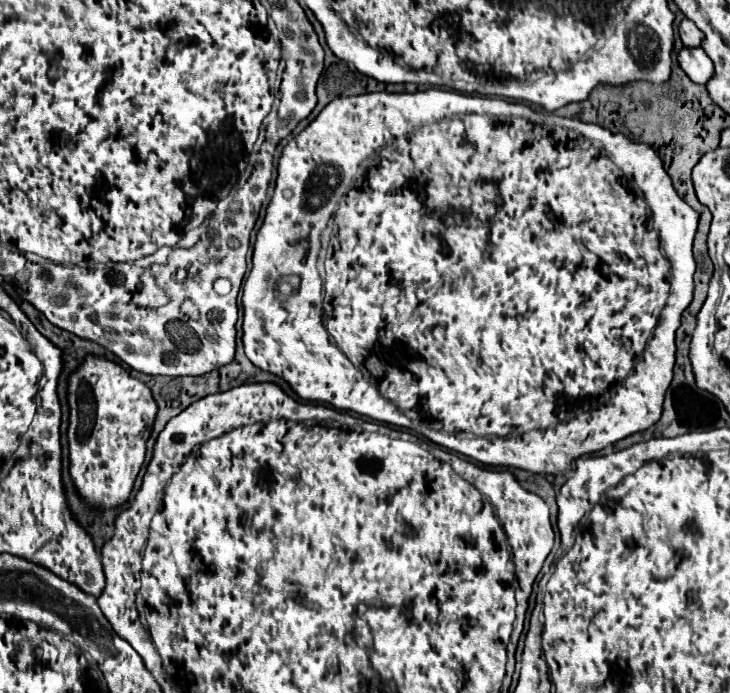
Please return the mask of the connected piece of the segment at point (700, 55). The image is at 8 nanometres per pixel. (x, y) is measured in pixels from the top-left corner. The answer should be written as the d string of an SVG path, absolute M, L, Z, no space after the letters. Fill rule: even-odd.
M684 48L678 54L678 62L688 78L696 84L706 84L714 76L714 64L702 48Z

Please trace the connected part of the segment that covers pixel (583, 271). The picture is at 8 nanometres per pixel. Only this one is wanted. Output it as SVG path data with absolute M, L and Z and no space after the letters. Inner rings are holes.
M431 87L424 90L418 90L414 93L404 92L404 94L388 94L388 92L372 92L372 94L362 94L362 96L344 96L344 98L336 98L332 100L320 114L318 118L306 128L302 130L298 136L292 136L290 140L286 140L286 146L284 146L284 152L282 152L282 158L278 162L278 180L276 180L276 188L274 188L274 196L266 208L266 218L264 218L264 224L262 228L258 230L258 236L256 236L256 244L254 244L254 252L252 252L252 270L250 270L250 276L248 280L244 282L244 288L242 288L242 314L244 314L244 324L242 324L242 330L244 330L244 352L246 356L250 358L250 362L254 366L258 366L260 370L266 370L270 374L276 374L280 376L282 380L288 382L288 386L302 398L302 400L308 400L308 402L326 402L338 410L348 410L348 412L356 412L360 416L368 416L372 420L378 420L378 422L386 422L386 424L394 424L394 426L400 426L400 428L410 428L410 430L416 430L418 434L426 436L428 440L432 440L434 444L438 446L444 446L452 452L458 452L458 454L464 454L484 466L506 466L512 468L520 468L520 470L526 470L526 472L532 472L532 474L564 474L566 470L570 470L572 462L584 454L594 454L594 452L600 452L604 450L606 446L630 436L630 434L636 434L636 432L644 432L646 428L654 426L658 420L660 420L660 414L662 414L662 402L664 402L664 394L672 382L672 368L674 368L674 352L676 352L676 344L674 344L674 336L676 336L676 330L680 326L680 316L682 312L686 310L686 306L692 302L692 276L694 276L694 270L696 270L696 264L694 264L694 258L692 258L692 240L694 240L694 234L696 234L696 226L698 226L698 214L684 202L680 200L680 196L676 194L674 186L672 186L672 180L670 176L666 174L664 166L662 166L662 160L660 156L648 146L648 144L640 144L640 142L632 142L628 140L624 134L612 134L610 130L598 126L598 124L586 124L586 122L580 122L580 120L574 120L574 118L558 118L554 114L540 114L540 120L544 122L538 122L538 111L533 110L530 106L520 102L506 102L506 100L500 100L500 98L484 98L484 96L468 96L468 94L460 94L460 92L452 92L452 90L442 90L442 88ZM332 212L334 212L334 222L338 226L338 232L336 232L336 238L338 238L338 246L330 250L330 254L326 256L326 278L324 278L324 308L328 310L330 308L330 316L324 318L324 324L322 324L322 280L318 276L318 268L316 268L316 260L318 260L318 252L320 252L320 232L326 228L328 220L332 218ZM600 396L604 396L600 408L596 408L596 412L584 412L584 410L590 410L598 400Z

